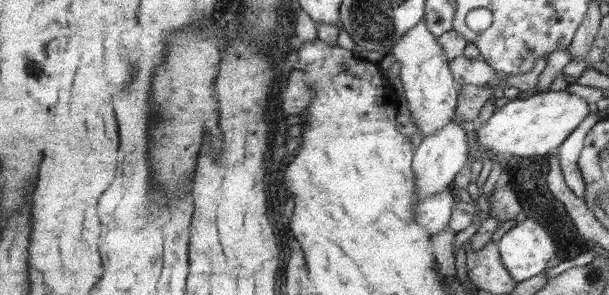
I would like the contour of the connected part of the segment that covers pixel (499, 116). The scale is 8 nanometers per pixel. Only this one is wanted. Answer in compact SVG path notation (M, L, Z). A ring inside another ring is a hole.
M560 85L525 99L517 99L510 95L505 105L494 109L486 124L477 126L476 140L481 144L480 150L490 150L496 156L507 153L522 159L548 157L557 151L558 146L588 114L593 113L588 109L587 101L570 94Z

